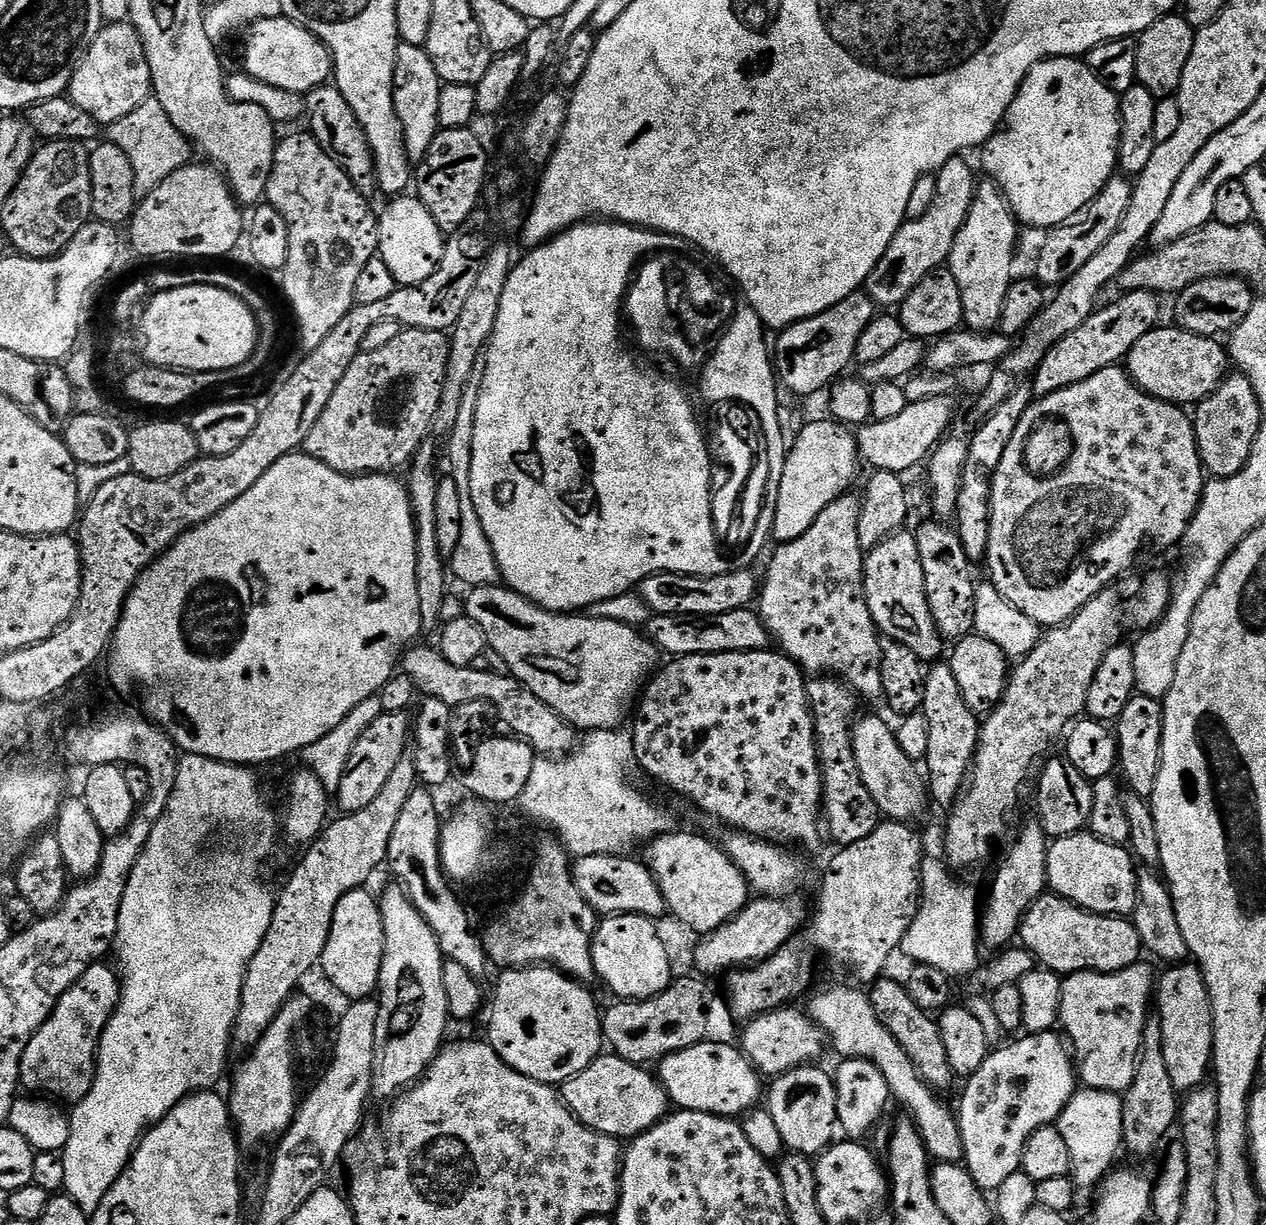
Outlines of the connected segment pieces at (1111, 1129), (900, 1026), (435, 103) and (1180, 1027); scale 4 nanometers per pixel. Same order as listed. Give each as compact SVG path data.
M1081 1087L1070 1098L1068 1105L1060 1111L1060 1117L1056 1120L1054 1127L1062 1134L1062 1139L1070 1150L1072 1167L1070 1179L1077 1189L1095 1189L1100 1181L1113 1171L1117 1163L1116 1155L1121 1155L1124 1142L1122 1138L1123 1105L1121 1093Z
M877 979L873 983L877 984L870 988L870 999L878 1022L882 1022L882 1026L886 1026L886 1030L890 1030L890 1034L898 1042L898 1046L902 1046L902 1050L906 1050L910 1062L914 1062L918 1074L930 1087L937 1090L950 1087L954 1083L954 1077L946 1062L946 1046L942 1046L939 1023L915 1004L914 998L910 996L900 980L898 982L884 979Z
M400 43L396 51L396 69L394 70L394 110L398 114L398 122L402 122L402 134L406 138L406 154L414 162L426 158L426 152L430 150L430 142L434 142L434 138L440 133L439 98L441 87L440 75L438 70L434 70L434 62L430 62L427 47L419 48Z
M1192 962L1177 963L1169 967L1164 977L1159 977L1158 987L1154 992L1154 1004L1160 1007L1158 1018L1162 1022L1162 1054L1166 1054L1166 1071L1170 1073L1170 1082L1174 1082L1177 1093L1187 1094L1194 1088L1201 1087L1204 1080L1209 1079L1212 1067L1212 1035L1214 1022L1212 1021L1212 1003L1208 987L1199 967Z

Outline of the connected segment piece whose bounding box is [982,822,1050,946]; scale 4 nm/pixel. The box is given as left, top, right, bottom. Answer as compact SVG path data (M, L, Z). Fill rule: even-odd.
M1032 822L1011 841L1012 849L1000 864L992 885L988 888L988 901L982 904L982 940L985 945L1008 946L1020 931L1020 922L1028 908L1038 897L1045 895L1048 882L1049 837L1039 823ZM1016 840L1016 841L1015 841ZM985 940L985 941L984 941Z

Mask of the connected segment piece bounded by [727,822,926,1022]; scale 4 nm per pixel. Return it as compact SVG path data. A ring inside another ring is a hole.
M881 822L862 842L843 845L840 853L828 864L824 881L820 884L820 905L816 917L803 929L799 938L793 938L787 945L758 964L729 971L728 1008L739 1022L747 1022L755 1016L766 1014L775 1008L782 1008L796 1002L796 999L812 984L812 952L828 952L832 960L840 964L853 964L856 968L868 968L872 978L879 977L892 955L897 955L906 930L914 922L920 909L920 865L926 859L924 844L908 822Z

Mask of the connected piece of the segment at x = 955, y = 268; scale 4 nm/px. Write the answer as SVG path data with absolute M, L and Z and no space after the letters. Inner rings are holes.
M991 182L981 183L970 214L966 214L966 222L962 230L958 230L958 238L954 238L946 265L947 271L954 274L954 282L958 282L964 324L971 331L988 334L999 329L1002 302L1006 302L1006 290L1010 290L1014 279L1012 259L1016 256L1016 228L1018 221L1000 187Z

